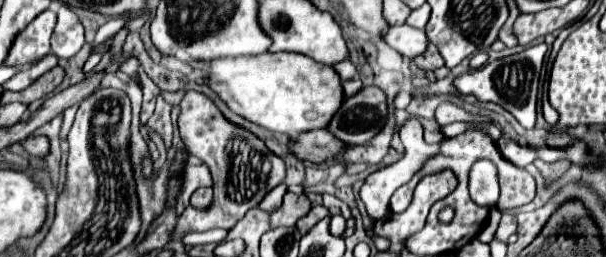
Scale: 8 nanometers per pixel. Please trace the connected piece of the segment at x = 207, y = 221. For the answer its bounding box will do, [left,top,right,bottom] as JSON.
[179,91,285,231]

